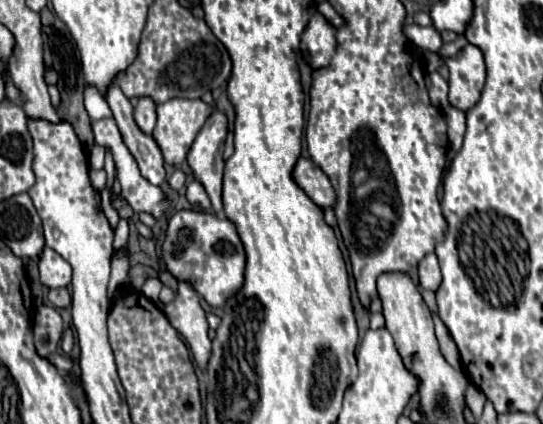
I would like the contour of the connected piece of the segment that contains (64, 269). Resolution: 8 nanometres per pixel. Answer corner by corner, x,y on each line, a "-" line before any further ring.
45,247
39,257
39,273
41,283
51,289
67,287
71,283
71,265
49,247

